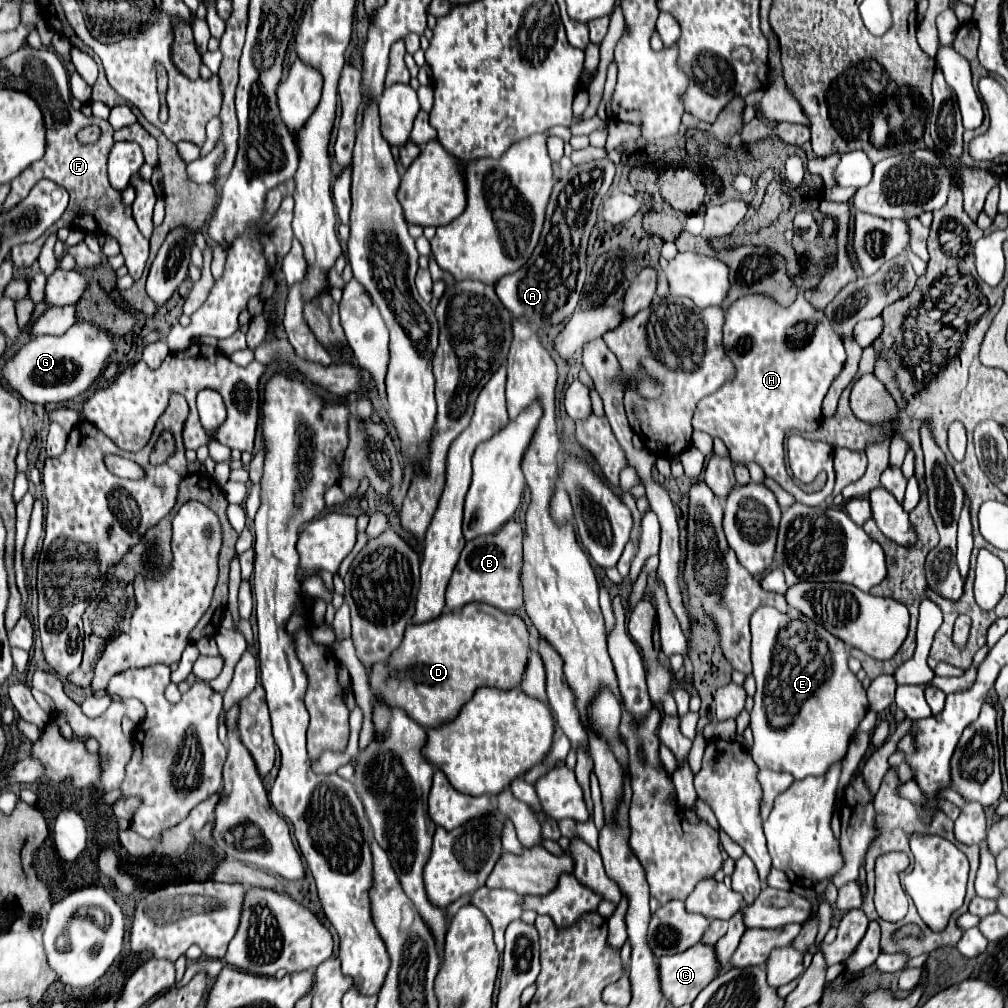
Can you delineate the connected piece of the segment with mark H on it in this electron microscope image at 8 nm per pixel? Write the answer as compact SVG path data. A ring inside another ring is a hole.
M801 294L787 308L779 306L773 298L767 296L743 296L735 300L735 304L731 304L729 310L725 312L723 346L725 346L725 354L735 366L735 378L697 404L693 416L693 428L707 432L713 438L721 438L723 444L729 448L731 460L759 464L765 476L773 478L797 502L807 506L823 504L833 488L823 488L819 492L807 494L797 486L799 480L793 478L791 464L788 462L787 439L790 436L803 438L801 432L814 431L819 427L823 418L821 402L827 394L829 384L841 372L847 360L843 342L833 332L831 322L825 318L823 310L815 310Z

